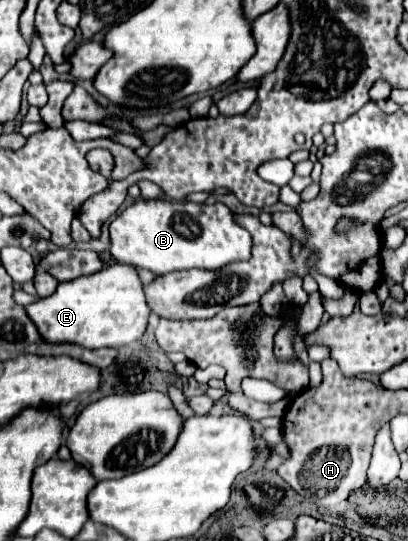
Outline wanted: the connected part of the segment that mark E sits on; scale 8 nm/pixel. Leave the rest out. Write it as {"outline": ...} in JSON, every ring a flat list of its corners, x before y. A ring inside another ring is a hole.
{"outline":[[112,264,98,274,62,282,48,298,24,306,42,340,48,344,78,344,82,348,122,348,142,338,148,322,148,306,142,292,142,282,134,266],[118,310,118,312,114,312],[148,310,148,312,136,312]]}

